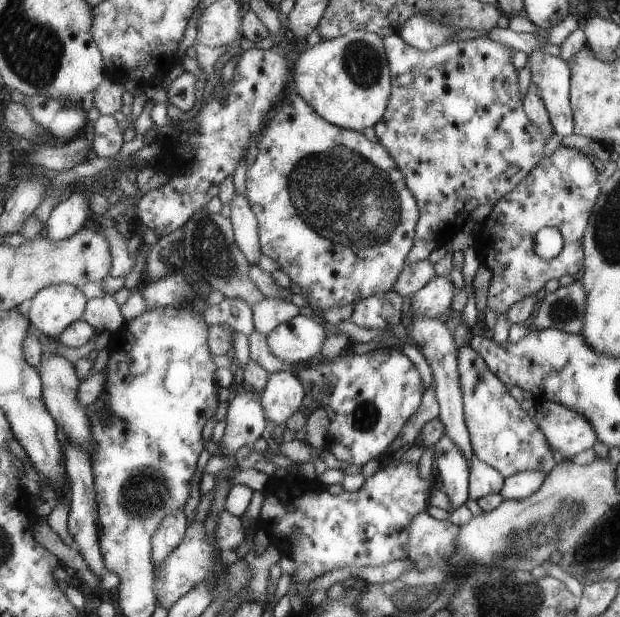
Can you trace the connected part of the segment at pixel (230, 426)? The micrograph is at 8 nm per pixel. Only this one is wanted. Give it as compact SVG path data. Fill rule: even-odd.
M245 387L242 393L229 398L227 416L224 418L226 426L217 442L217 451L222 456L232 456L243 445L266 436L268 423L259 395Z

